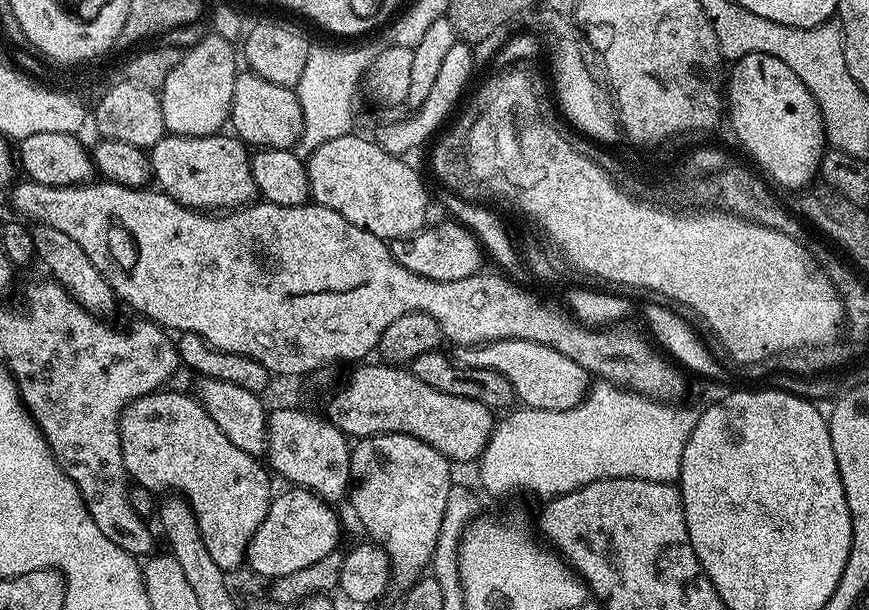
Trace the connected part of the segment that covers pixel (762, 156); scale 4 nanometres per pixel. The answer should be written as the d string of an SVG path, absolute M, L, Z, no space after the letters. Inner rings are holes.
M746 54L746 58L735 61L731 65L730 75L726 80L726 100L726 116L727 119L728 116L732 119L732 128L736 131L741 146L752 155L753 162L751 161L751 163L773 185L776 183L781 184L784 188L802 188L801 190L804 190L817 179L820 160L826 151L822 114L818 110L810 90L806 90L806 86L798 78L798 74L794 74L794 70L790 70L790 66L786 66L786 62L778 62L778 58L774 58L770 54Z

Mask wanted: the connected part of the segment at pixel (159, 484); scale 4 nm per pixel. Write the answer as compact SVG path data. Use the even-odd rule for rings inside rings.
M168 391L139 396L124 408L120 415L124 468L154 493L175 490L183 496L198 518L210 558L220 568L231 570L245 563L248 543L273 502L269 469L257 457L238 450L195 395Z

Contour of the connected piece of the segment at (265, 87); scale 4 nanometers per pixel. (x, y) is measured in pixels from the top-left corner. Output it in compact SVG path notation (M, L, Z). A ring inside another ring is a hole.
M244 70L234 82L230 128L245 145L261 148L292 148L300 141L304 115L295 88L274 86L257 72Z

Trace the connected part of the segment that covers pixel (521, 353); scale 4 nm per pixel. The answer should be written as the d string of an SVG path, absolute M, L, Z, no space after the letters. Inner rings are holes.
M522 338L489 340L487 344L469 344L455 349L454 359L463 368L494 370L510 382L516 400L523 407L538 410L574 410L584 401L590 387L590 373L574 358L558 354L554 346L542 342L526 342Z

